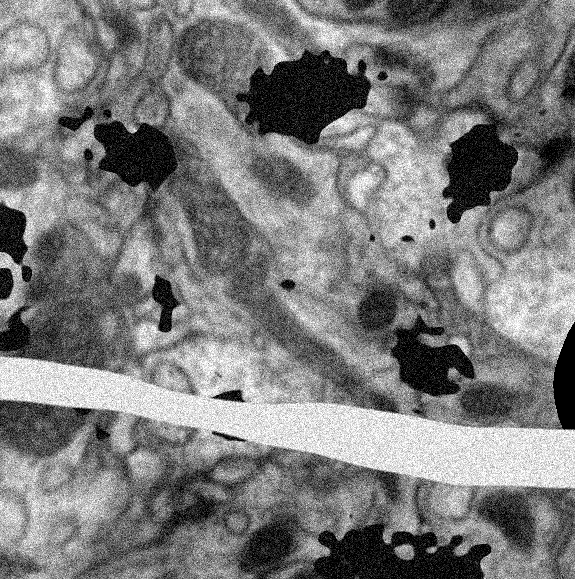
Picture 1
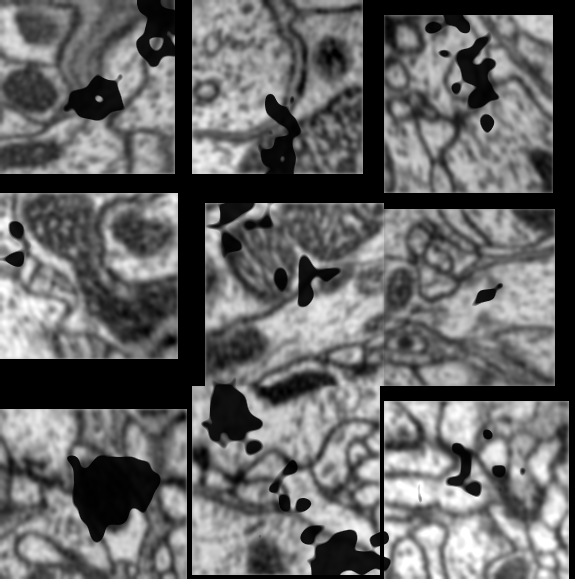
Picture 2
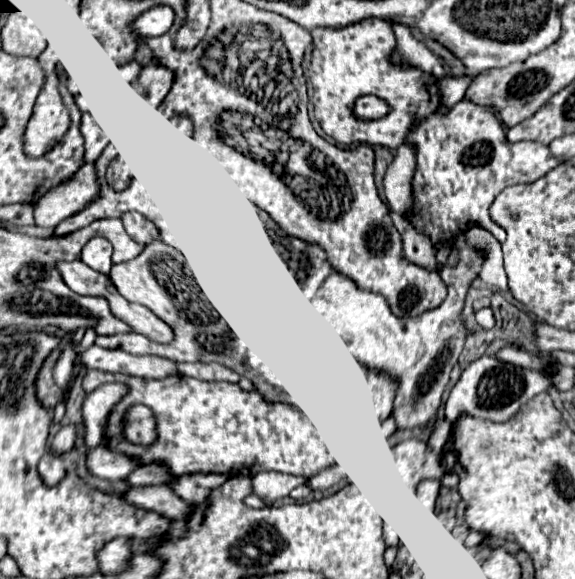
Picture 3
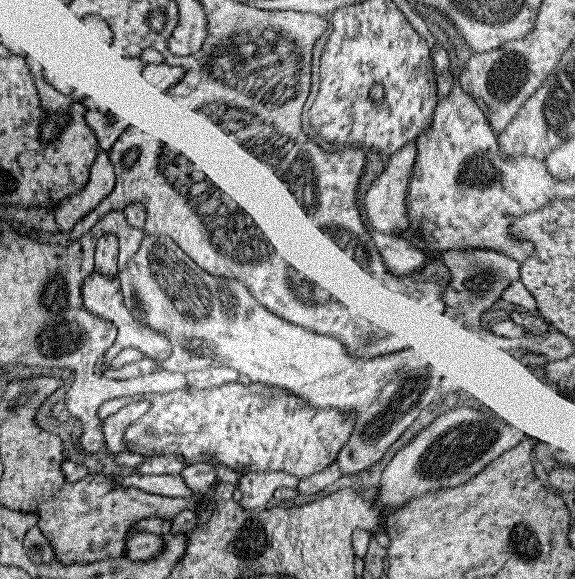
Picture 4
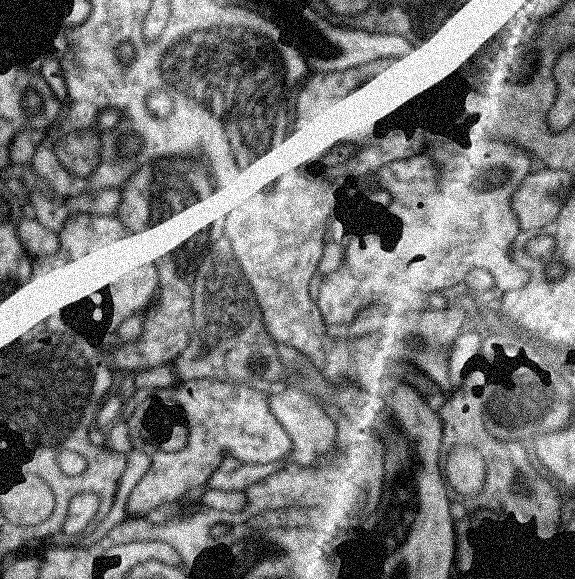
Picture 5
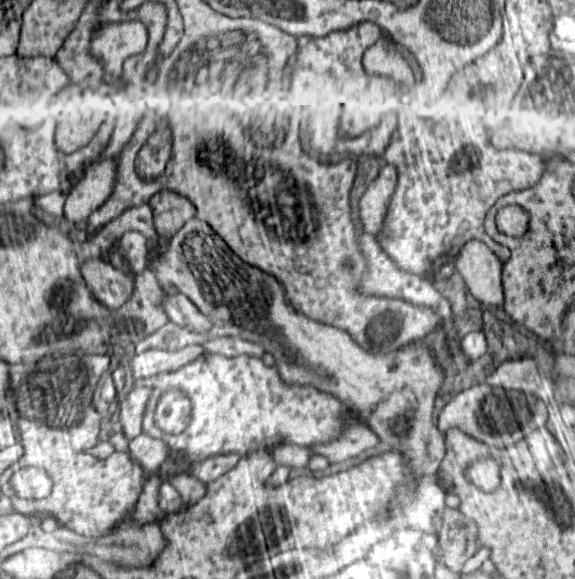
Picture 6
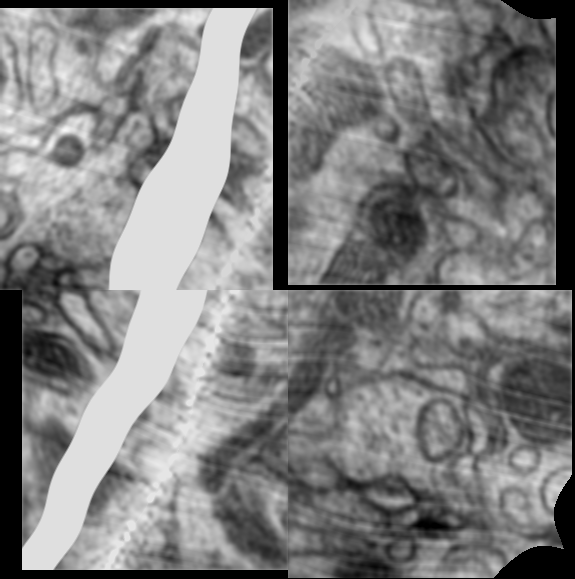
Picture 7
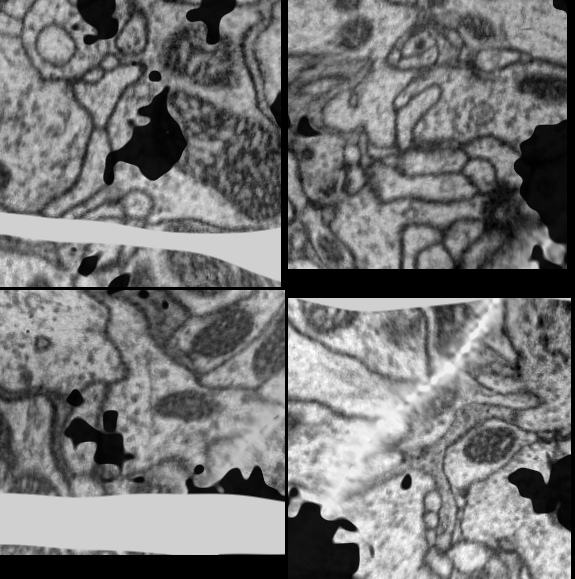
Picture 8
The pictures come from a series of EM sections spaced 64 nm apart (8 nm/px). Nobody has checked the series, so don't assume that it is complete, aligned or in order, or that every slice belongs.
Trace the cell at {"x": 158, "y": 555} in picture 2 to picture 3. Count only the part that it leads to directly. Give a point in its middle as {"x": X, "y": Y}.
{"x": 429, "y": 491}

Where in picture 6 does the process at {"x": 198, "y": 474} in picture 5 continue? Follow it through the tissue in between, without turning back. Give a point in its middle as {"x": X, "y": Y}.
{"x": 239, "y": 404}

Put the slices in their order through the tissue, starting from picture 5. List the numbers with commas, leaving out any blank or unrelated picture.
5, 7, 1, 6, 3, 4, 8, 2

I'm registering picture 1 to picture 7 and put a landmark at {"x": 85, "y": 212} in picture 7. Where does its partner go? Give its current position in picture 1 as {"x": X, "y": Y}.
{"x": 420, "y": 218}

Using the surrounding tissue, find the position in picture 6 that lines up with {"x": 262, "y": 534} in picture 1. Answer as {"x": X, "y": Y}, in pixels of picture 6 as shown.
{"x": 239, "y": 531}

